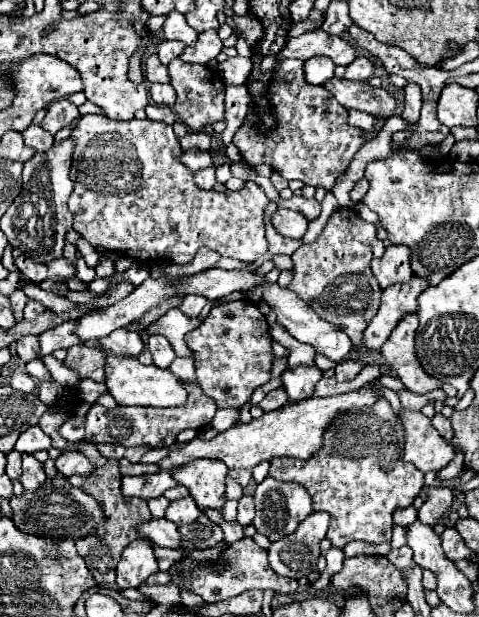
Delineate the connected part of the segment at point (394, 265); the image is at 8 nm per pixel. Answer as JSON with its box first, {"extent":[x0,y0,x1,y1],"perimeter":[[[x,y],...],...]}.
{"extent":[371,245,411,289],"perimeter":[[[389,245],[385,255],[371,261],[371,271],[379,281],[381,289],[393,283],[405,283],[411,279],[411,249],[403,245]]]}

